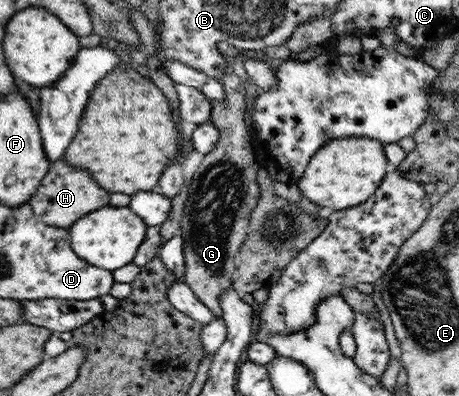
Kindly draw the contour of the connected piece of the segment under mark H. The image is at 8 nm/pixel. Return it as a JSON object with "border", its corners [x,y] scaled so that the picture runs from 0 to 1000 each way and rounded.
{"border":[[[133,399],[109,419],[61,515],[78,548],[102,568],[148,578],[174,548],[237,518],[240,492],[198,452],[190,432],[163,432]]]}

